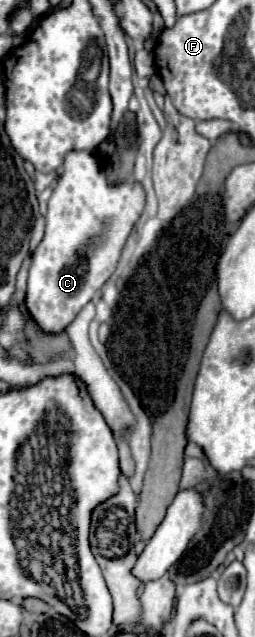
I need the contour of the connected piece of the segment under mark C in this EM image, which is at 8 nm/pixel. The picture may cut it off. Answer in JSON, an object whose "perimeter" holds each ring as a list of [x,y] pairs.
{"perimeter":[[[72,150],[48,200],[46,234],[32,254],[26,302],[34,322],[50,334],[62,332],[114,274],[120,250],[140,218],[146,192],[138,182],[112,184],[94,150]]]}

